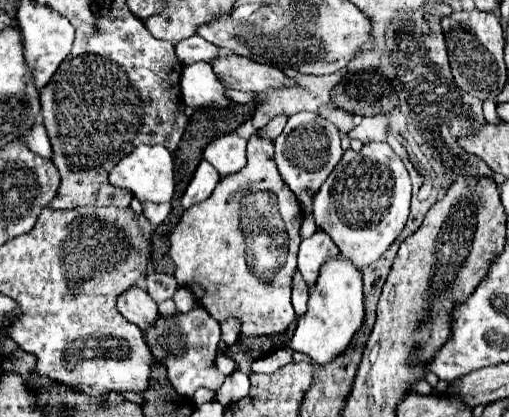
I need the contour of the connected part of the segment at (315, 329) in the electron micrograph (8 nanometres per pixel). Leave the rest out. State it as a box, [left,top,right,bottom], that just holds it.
[252,255,364,373]

